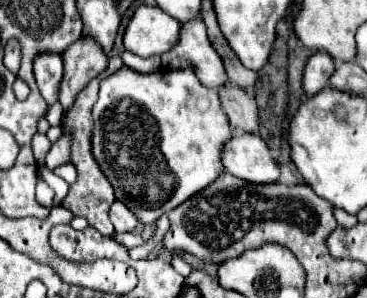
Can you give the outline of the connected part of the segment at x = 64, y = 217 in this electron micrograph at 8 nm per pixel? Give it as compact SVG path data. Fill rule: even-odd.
M53 207L51 209L51 215L47 217L47 223L49 223L49 229L51 229L53 225L69 223L71 219L73 219L73 213L69 209L65 209L65 207Z

